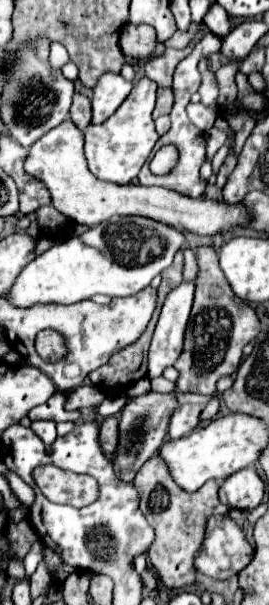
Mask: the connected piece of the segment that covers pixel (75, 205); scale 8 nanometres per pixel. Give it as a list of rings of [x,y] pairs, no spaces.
[[[65,120],[57,128],[49,130],[39,142],[35,142],[29,150],[29,156],[25,160],[27,174],[41,180],[53,200],[53,206],[67,218],[87,224],[89,228],[109,220],[111,216],[129,216],[129,214],[141,214],[149,216],[153,220],[165,222],[169,226],[189,230],[195,234],[219,234],[225,230],[231,230],[233,226],[241,226],[245,218],[249,218],[247,210],[239,204],[225,204],[225,202],[213,202],[203,198],[187,198],[173,190],[159,188],[159,186],[119,186],[111,182],[97,180],[89,168],[87,160],[83,156],[83,132],[71,122]]]

